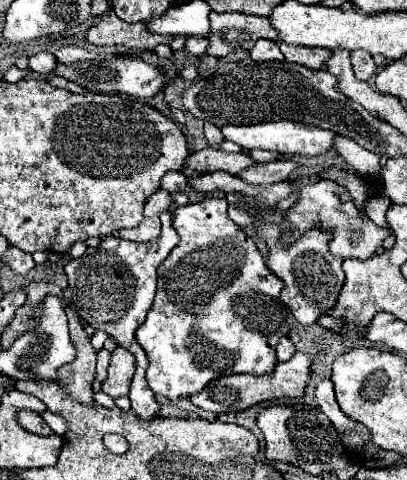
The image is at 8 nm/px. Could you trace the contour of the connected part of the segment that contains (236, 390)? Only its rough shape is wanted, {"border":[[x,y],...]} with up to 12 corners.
{"border":[[295,353],[263,377],[229,375],[191,395],[213,413],[303,397],[311,359]]}

